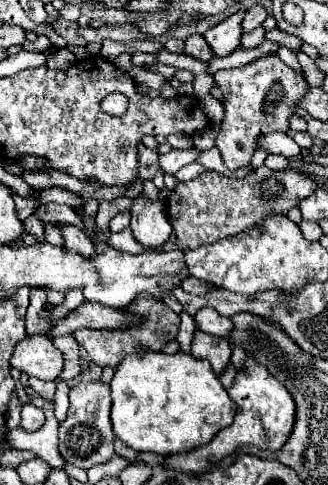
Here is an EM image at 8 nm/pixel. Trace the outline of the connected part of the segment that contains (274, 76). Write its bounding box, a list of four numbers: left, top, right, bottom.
[214,55,308,171]

